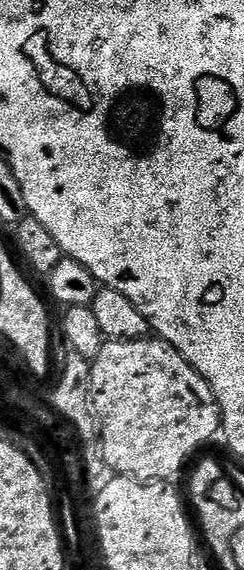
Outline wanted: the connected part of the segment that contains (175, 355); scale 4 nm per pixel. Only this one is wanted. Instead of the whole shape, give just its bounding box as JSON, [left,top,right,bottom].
[91,335,221,483]

